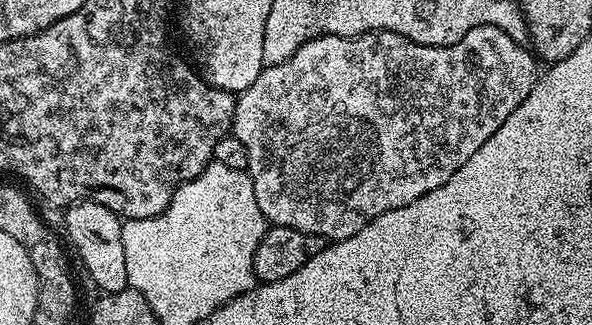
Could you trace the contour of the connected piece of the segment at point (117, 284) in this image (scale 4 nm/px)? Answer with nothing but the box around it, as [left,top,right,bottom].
[63,199,129,294]

